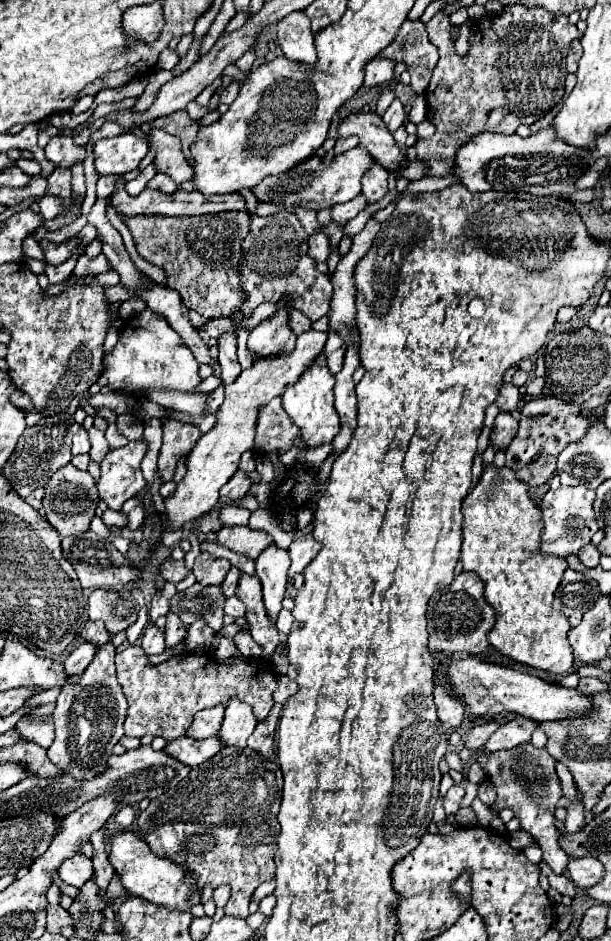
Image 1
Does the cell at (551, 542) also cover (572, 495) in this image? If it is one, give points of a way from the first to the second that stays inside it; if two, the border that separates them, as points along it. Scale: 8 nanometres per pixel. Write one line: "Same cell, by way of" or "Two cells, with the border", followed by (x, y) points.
Same cell, by way of (557, 517)

